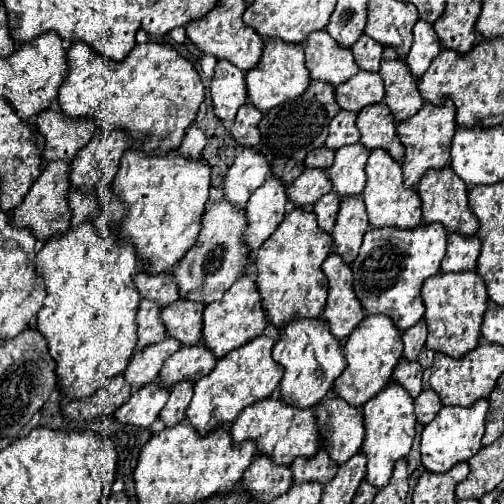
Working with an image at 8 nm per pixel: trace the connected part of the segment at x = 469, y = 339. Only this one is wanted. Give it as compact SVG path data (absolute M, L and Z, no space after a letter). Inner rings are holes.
M455 272L455 274L435 274L427 278L421 290L425 304L427 322L427 342L425 346L433 352L443 352L451 358L463 358L467 352L477 348L481 342L481 322L487 310L487 290L477 272Z

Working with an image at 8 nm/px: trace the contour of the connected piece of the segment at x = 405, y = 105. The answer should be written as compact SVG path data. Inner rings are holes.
M391 48L383 50L379 76L385 84L383 104L391 108L395 122L403 122L419 112L423 100L417 92L417 80L409 74L403 60L395 60L395 52L391 52Z

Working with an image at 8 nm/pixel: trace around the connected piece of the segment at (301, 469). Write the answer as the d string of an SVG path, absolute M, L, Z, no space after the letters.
M319 450L311 460L295 460L295 464L291 464L291 472L293 472L293 484L299 482L327 484L337 474L337 466L331 464L327 452Z

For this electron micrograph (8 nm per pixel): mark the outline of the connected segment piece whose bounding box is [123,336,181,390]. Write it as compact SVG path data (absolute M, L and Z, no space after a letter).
M167 336L167 340L163 340L163 344L155 344L155 348L147 348L147 352L143 352L143 356L133 356L133 360L129 362L129 366L123 374L127 384L131 384L133 390L151 384L159 376L163 362L179 348L181 348L181 344Z

